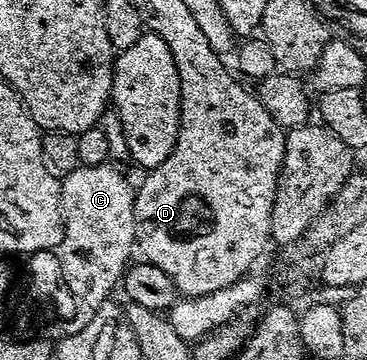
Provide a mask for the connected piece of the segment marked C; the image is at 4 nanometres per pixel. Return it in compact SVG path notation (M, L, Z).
M109 161L101 163L100 165L92 165L91 167L79 166L72 173L68 173L68 177L64 177L60 180L60 186L58 189L58 204L62 210L62 242L57 248L58 251L58 263L62 266L62 275L60 271L60 279L66 282L66 287L70 290L70 295L79 303L82 307L87 309L93 309L101 305L101 303L107 302L111 298L110 295L121 284L122 275L126 271L128 264L131 262L132 256L136 251L136 244L134 241L134 192L135 188L130 187L130 183L126 180L126 175L121 166L115 165Z

